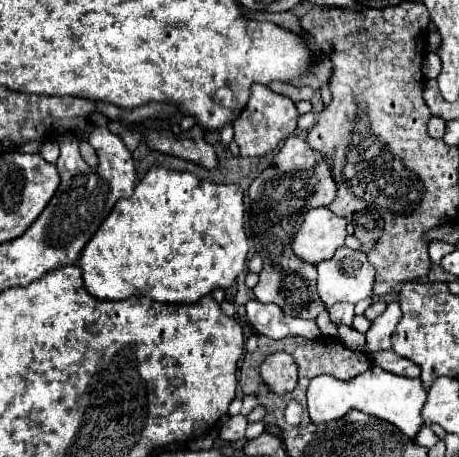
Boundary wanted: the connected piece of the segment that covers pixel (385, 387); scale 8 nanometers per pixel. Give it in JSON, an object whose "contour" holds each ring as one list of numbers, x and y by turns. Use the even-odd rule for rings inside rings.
{"contour":[[372,366,370,370,350,378,350,380,338,380,334,376,322,374,312,378,308,392,308,414,310,420,316,424,338,420,340,416,348,414,350,410,360,410,364,414,376,416,380,420,386,420,394,426,398,426,406,436,414,438,418,428,424,424,420,418,420,410,426,402,426,390,418,378,404,378,396,376,392,372,382,370,380,366]]}

